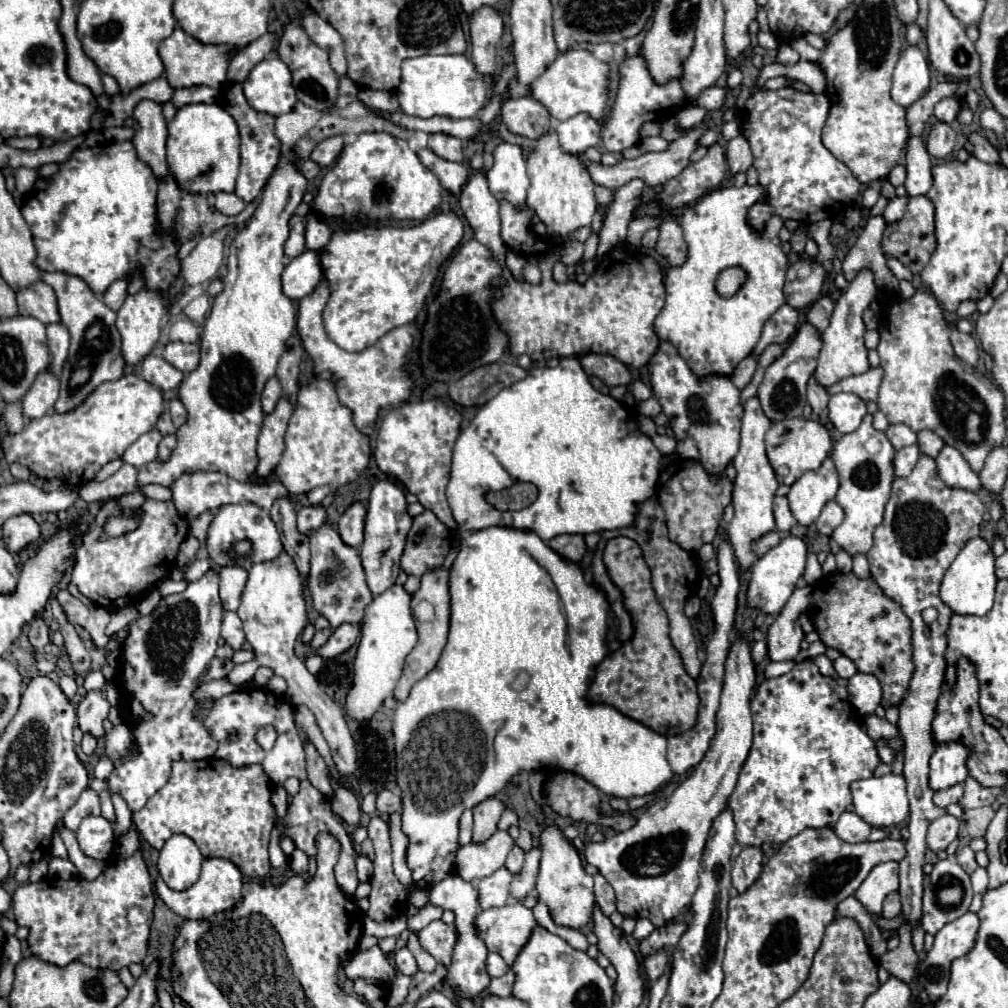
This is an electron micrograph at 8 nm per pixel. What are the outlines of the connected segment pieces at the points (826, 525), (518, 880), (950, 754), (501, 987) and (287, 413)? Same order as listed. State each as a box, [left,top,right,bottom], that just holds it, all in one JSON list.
[[816,500,844,536],[510,848,540,900],[930,742,968,790],[488,968,516,996],[258,396,294,476]]

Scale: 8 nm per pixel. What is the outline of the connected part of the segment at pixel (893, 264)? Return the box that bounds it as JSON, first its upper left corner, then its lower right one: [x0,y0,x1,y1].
[888,260,914,282]

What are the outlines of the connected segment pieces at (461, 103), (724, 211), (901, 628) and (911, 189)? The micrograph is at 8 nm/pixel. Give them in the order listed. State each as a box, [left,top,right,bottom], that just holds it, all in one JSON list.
[[396,56,486,118],[654,186,788,376],[808,572,914,708],[906,138,932,196]]

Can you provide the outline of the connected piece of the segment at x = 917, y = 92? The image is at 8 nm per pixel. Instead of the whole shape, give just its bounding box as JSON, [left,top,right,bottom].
[892,46,930,106]

